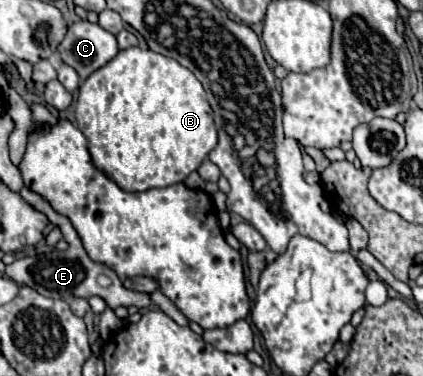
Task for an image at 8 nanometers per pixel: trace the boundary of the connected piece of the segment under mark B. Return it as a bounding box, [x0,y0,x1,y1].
[77,47,217,191]

